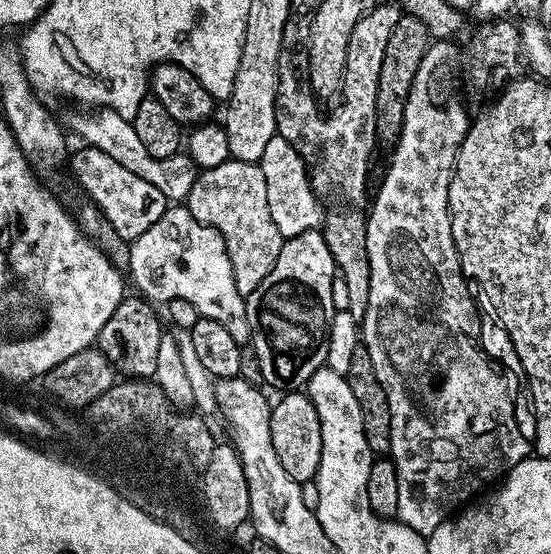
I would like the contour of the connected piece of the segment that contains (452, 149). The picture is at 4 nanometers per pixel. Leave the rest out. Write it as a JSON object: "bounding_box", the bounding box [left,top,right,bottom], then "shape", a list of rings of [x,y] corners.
{"bounding_box":[362,41,530,537],"shape":[[[432,41],[422,57],[406,97],[400,138],[391,148],[392,164],[376,191],[376,199],[374,195],[371,200],[366,229],[370,301],[362,320],[362,343],[370,353],[382,389],[386,389],[386,401],[390,401],[390,458],[398,469],[396,515],[399,522],[425,537],[489,485],[503,480],[514,465],[530,455],[529,436],[524,436],[516,420],[512,387],[480,348],[476,303],[468,292],[470,283],[460,269],[452,236],[452,214],[448,211],[450,181],[470,122],[470,114],[456,96],[460,51],[454,43]]]}

